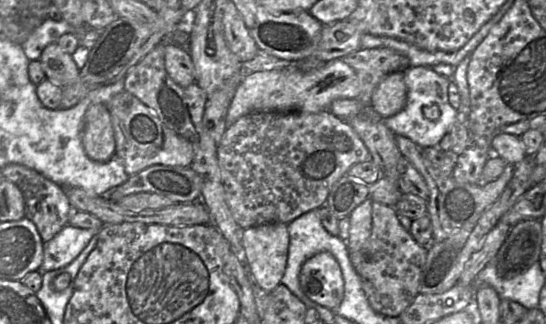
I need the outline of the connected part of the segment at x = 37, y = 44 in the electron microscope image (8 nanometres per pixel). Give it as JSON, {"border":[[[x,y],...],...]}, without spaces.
{"border":[[[47,18],[28,36],[21,47],[30,61],[39,60],[44,48],[51,43],[57,43],[63,34],[75,33],[79,37],[88,29],[92,28],[85,25],[82,29],[75,29],[64,20],[57,22]]]}

